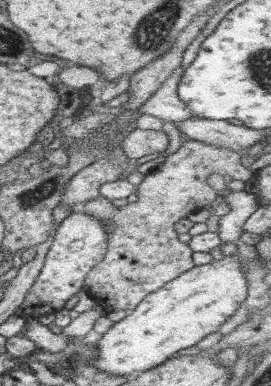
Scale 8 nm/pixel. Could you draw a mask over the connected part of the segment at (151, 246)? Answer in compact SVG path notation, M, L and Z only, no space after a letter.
M191 139L164 159L161 166L147 173L136 185L137 200L133 203L115 208L110 200L97 196L78 207L82 213L95 217L108 235L104 257L84 278L83 289L99 300L99 308L123 310L129 315L150 292L193 266L192 252L177 239L173 224L202 206L212 205L213 189L205 181L209 174L241 181L253 176L241 164L239 152Z

